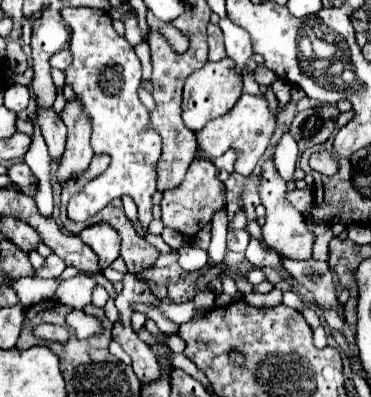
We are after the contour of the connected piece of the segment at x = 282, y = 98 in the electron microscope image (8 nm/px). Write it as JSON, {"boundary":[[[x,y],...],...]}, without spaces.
{"boundary":[[[276,80],[276,82],[272,84],[272,90],[276,92],[280,110],[284,110],[284,108],[288,106],[288,102],[290,102],[290,84],[284,82],[284,80]]]}

